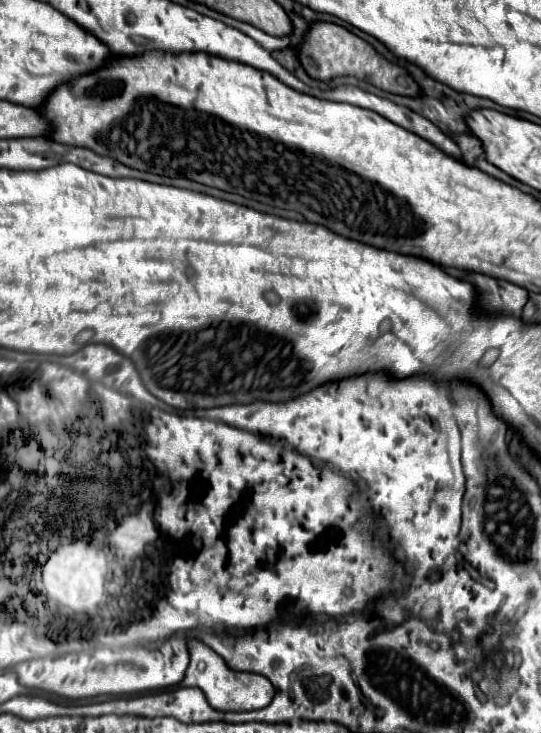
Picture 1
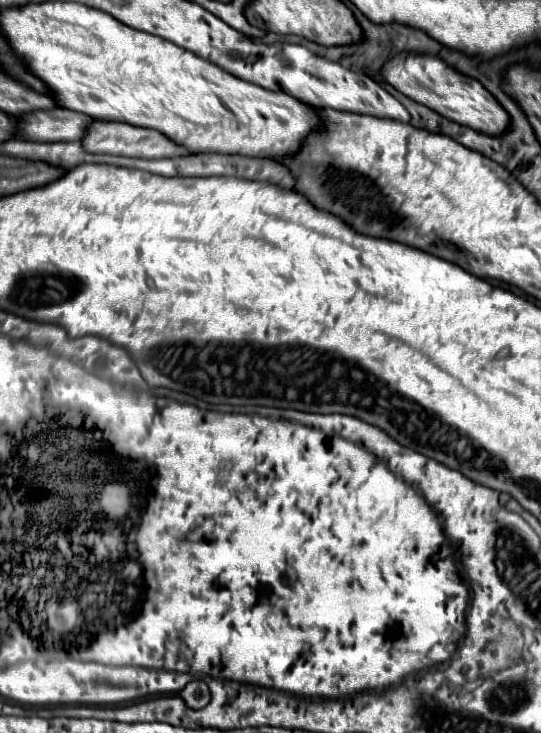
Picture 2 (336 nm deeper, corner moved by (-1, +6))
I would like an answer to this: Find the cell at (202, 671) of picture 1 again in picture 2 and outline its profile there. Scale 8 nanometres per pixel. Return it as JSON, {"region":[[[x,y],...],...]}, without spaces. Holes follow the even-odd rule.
{"region":[[[192,680],[192,682],[188,682],[186,688],[180,692],[180,696],[182,696],[184,702],[186,702],[190,708],[194,708],[194,710],[204,708],[204,706],[208,706],[208,702],[210,702],[210,690],[208,690],[206,682],[202,682],[202,680]]]}

